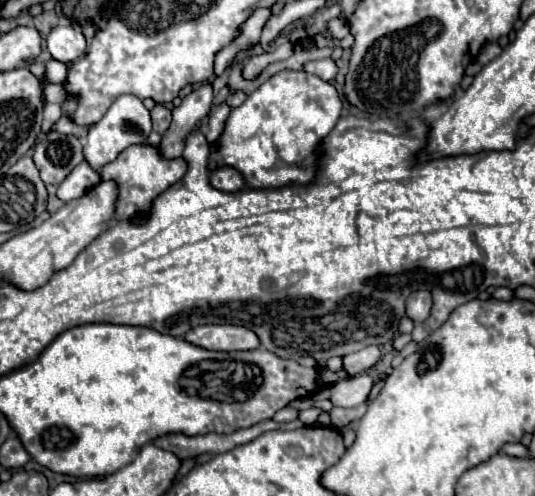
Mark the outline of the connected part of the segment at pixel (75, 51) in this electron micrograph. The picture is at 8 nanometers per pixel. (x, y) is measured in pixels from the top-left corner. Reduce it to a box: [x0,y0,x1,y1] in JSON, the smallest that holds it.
[46,25,86,63]

